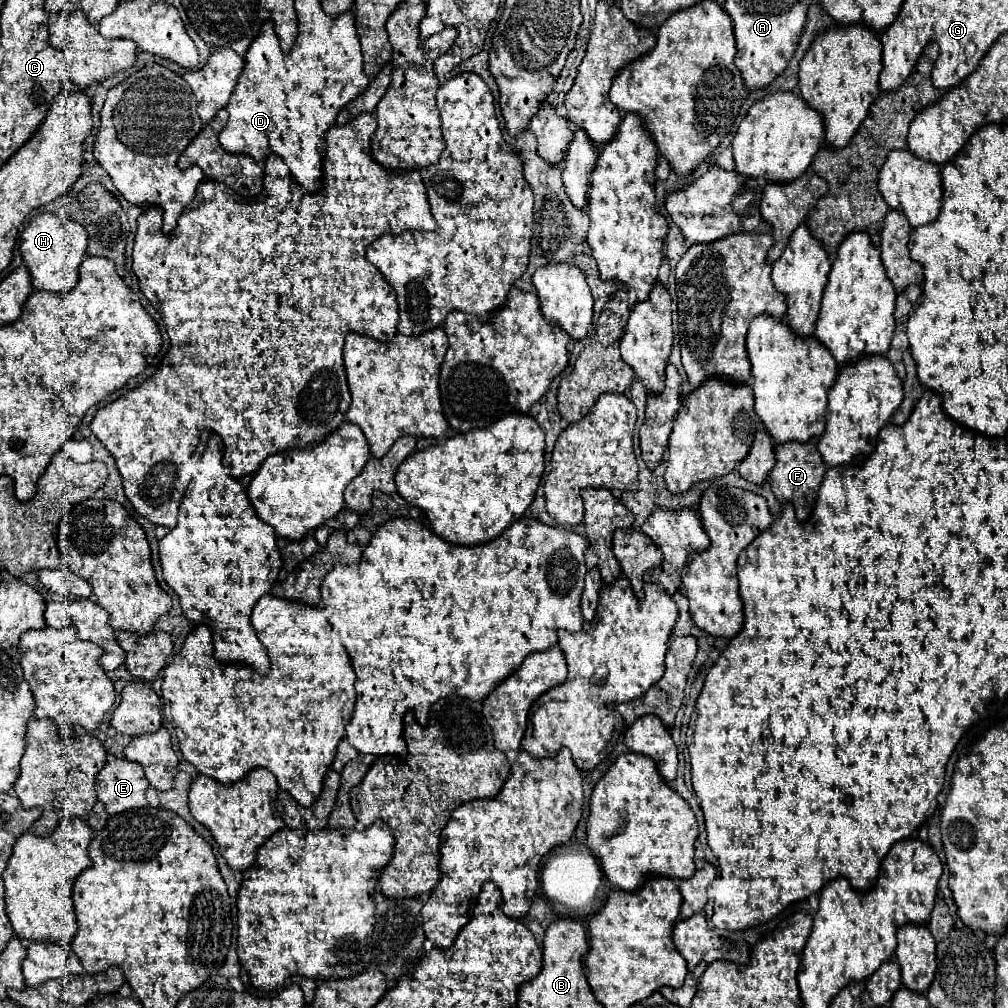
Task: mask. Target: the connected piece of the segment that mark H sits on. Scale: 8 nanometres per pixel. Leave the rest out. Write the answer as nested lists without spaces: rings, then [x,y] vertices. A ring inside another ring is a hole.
[[[35,213],[25,225],[19,241],[21,255],[33,279],[33,289],[67,293],[77,285],[79,265],[87,251],[87,231],[75,221],[61,219],[57,213]]]

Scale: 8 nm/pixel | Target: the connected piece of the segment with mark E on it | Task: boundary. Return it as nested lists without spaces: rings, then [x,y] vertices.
[[[107,753],[107,763],[97,773],[95,791],[97,799],[105,803],[109,815],[135,807],[145,807],[147,787],[149,783],[145,779],[143,767],[127,759],[121,759],[113,753]]]

